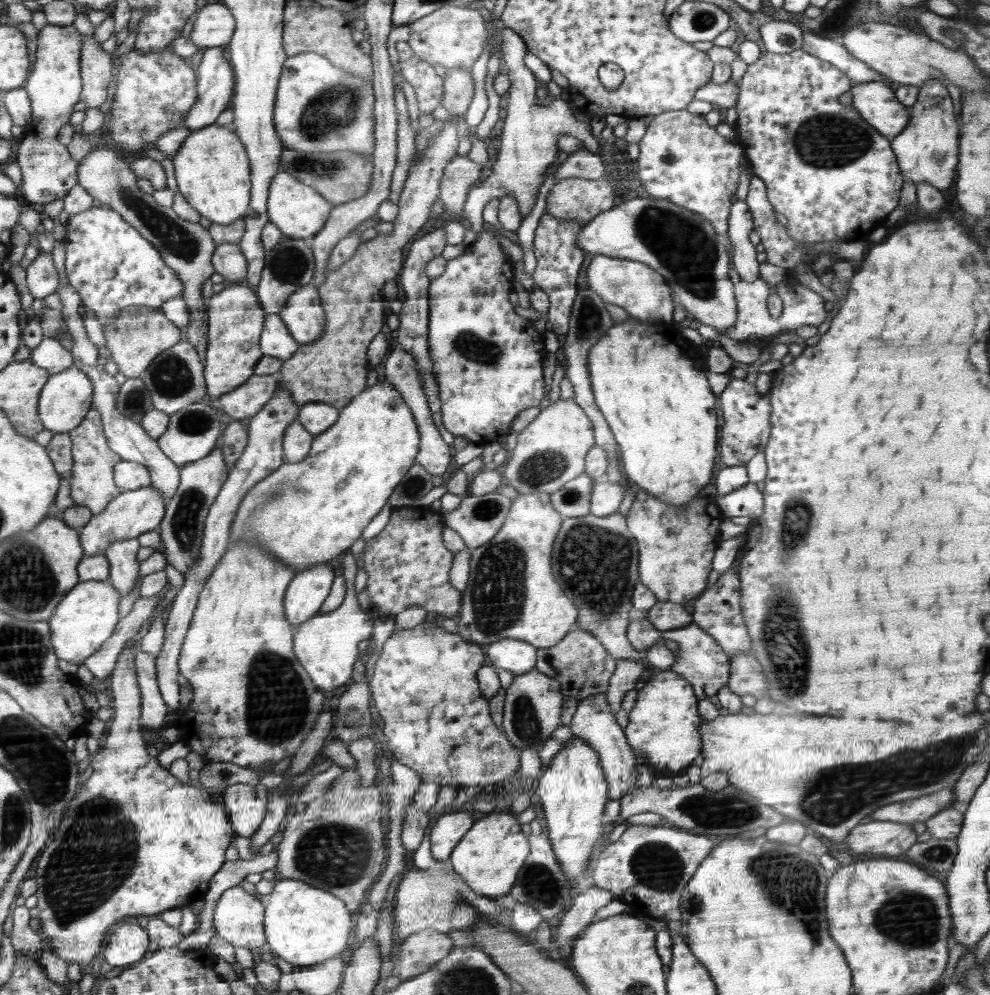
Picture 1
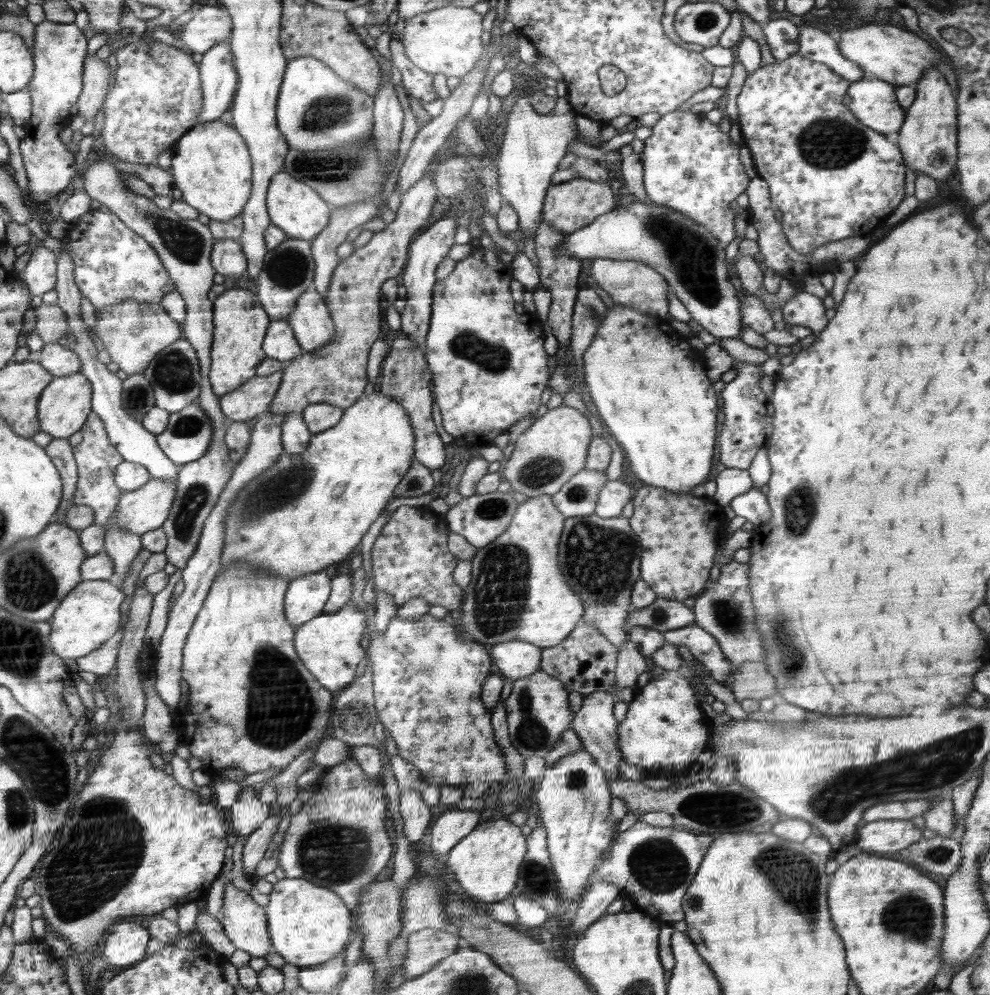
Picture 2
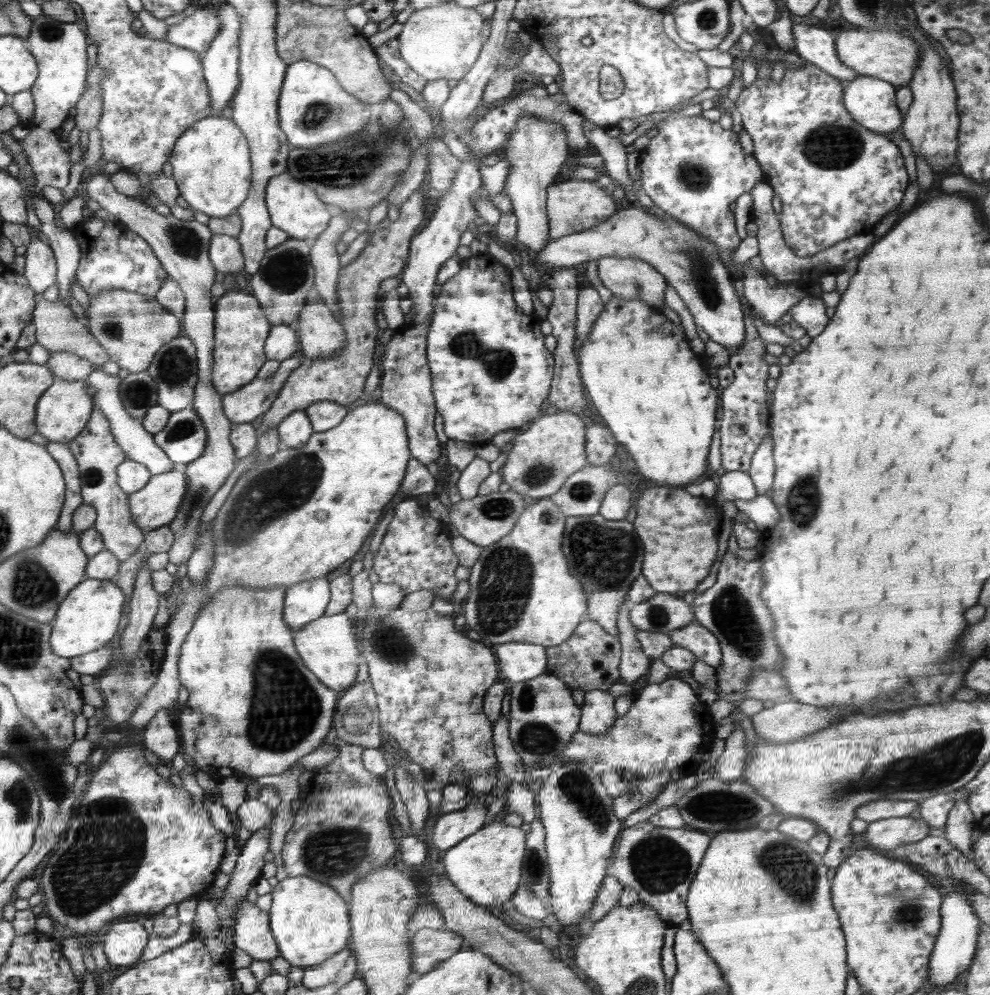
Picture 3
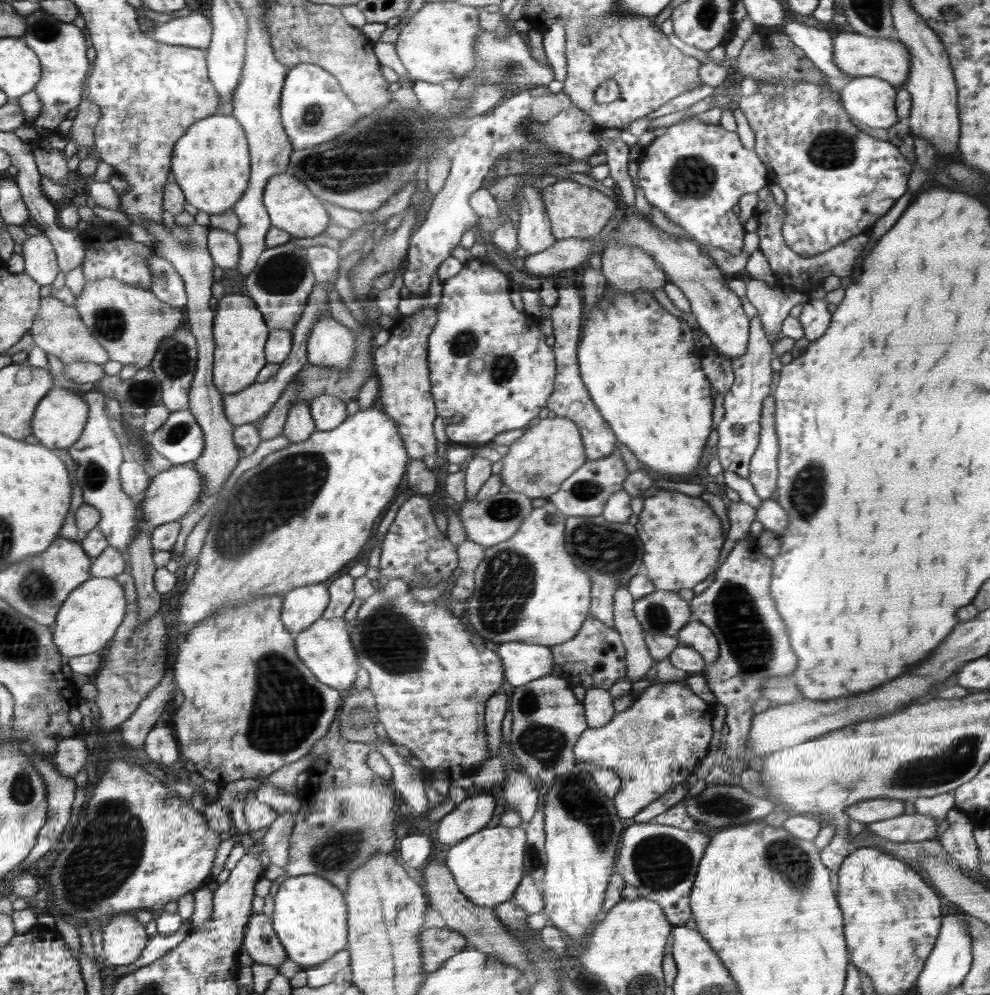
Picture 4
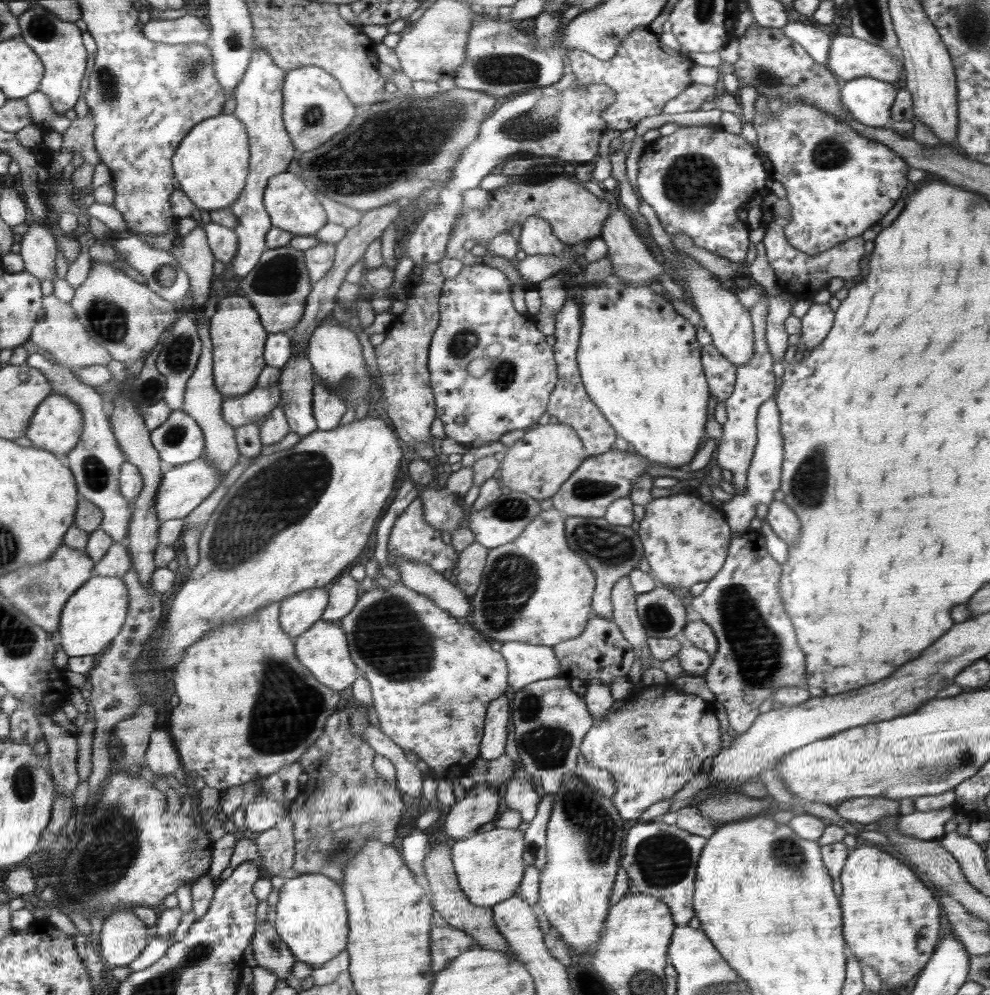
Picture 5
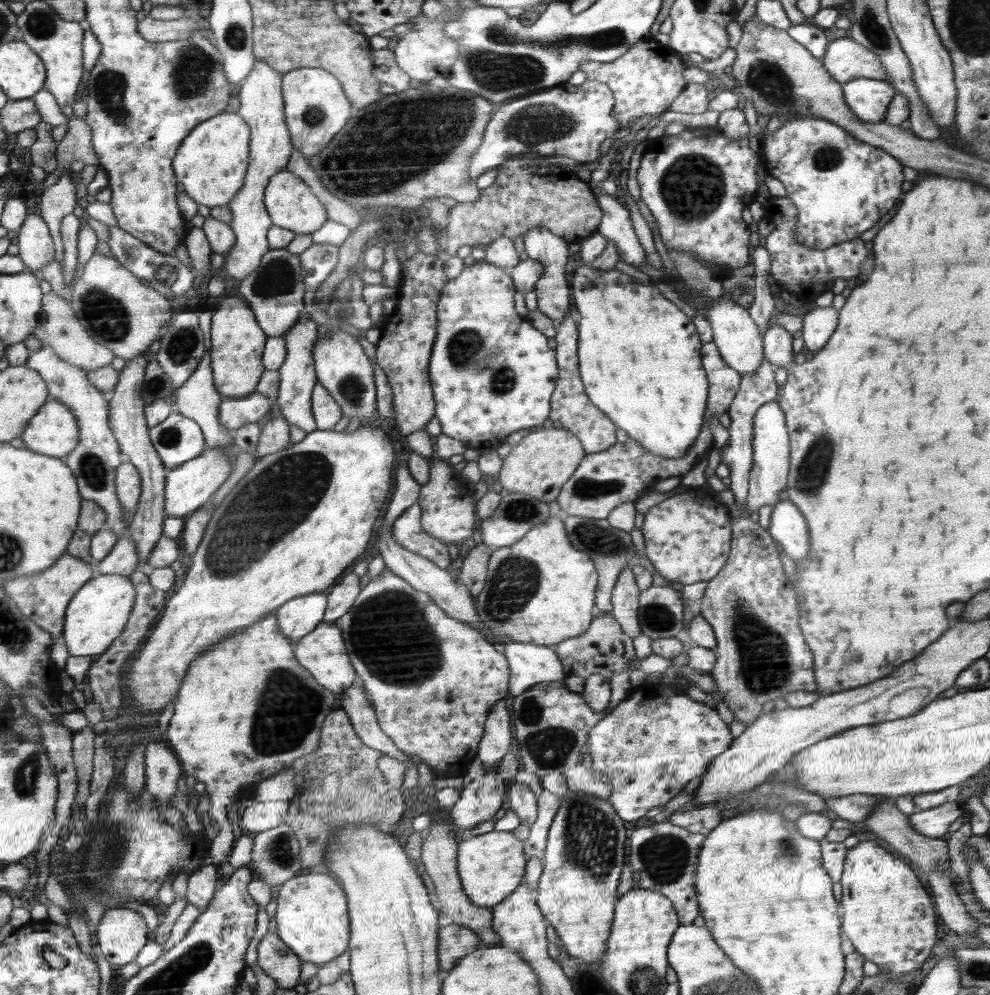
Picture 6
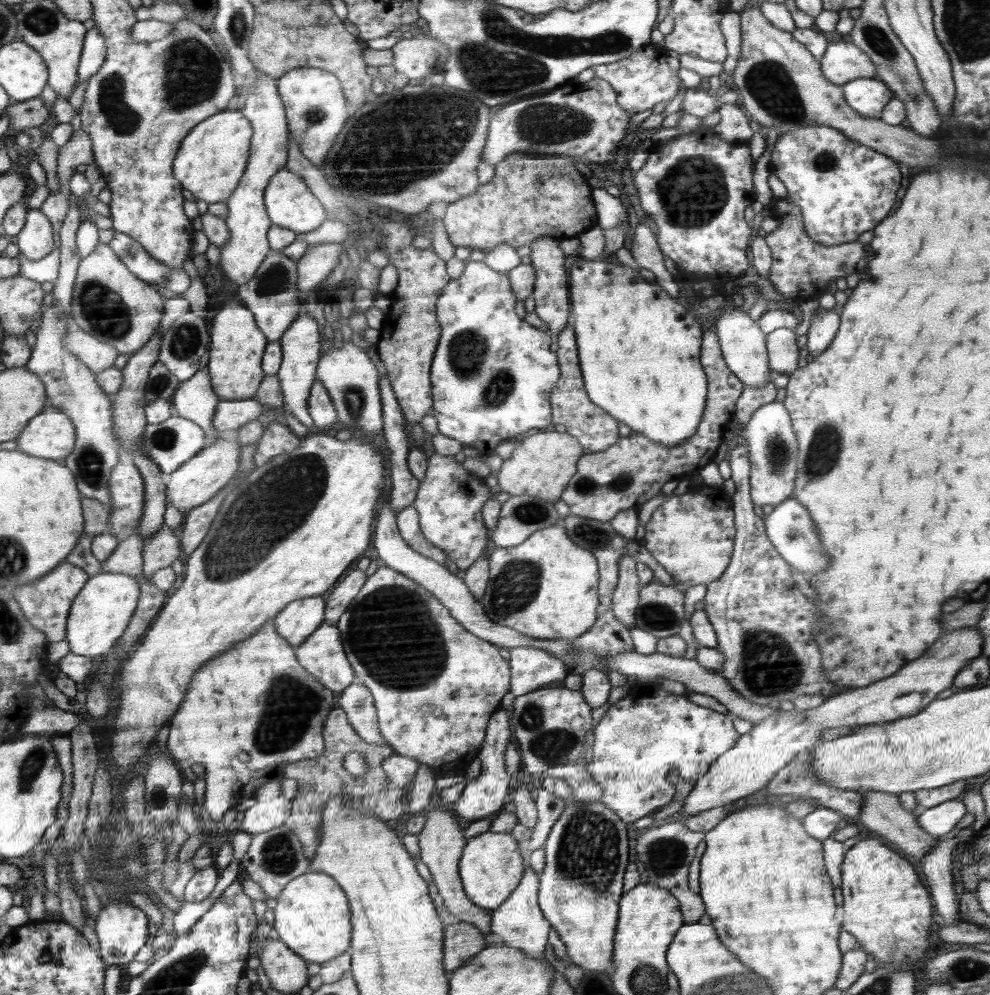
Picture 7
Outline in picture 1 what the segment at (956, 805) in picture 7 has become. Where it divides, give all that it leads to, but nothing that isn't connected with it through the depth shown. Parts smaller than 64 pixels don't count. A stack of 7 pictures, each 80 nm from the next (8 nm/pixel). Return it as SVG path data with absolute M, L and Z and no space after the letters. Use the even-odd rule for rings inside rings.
M873 821L854 827L845 842L856 857L894 858L916 844L917 836L910 823Z

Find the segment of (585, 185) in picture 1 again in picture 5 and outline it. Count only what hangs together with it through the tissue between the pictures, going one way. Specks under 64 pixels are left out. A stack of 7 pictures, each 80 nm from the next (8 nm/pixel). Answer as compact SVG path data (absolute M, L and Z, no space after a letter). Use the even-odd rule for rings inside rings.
M556 175L542 176L535 183L510 183L489 192L488 208L484 212L465 209L457 220L450 236L446 255L449 258L469 261L470 253L464 244L472 240L492 240L503 232L510 232L514 224L524 224L530 217L542 217L549 221L553 233L566 245L600 236L602 228L610 216L610 206L606 200L596 198L578 182Z

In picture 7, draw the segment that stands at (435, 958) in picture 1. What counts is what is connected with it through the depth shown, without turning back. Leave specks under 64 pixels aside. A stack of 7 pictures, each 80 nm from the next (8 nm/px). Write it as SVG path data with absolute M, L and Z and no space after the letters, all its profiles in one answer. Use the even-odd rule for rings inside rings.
M459 922L448 925L445 930L445 967L453 972L467 964L480 951L484 951L486 940L482 930L470 923Z

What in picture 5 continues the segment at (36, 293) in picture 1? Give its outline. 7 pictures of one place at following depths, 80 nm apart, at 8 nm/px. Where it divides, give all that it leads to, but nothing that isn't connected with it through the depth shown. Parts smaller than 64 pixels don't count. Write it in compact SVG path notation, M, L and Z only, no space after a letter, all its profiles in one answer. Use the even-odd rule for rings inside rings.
M33 222L28 224L28 231L19 243L24 271L40 280L52 280L52 274L56 272L56 244L52 234L39 222Z

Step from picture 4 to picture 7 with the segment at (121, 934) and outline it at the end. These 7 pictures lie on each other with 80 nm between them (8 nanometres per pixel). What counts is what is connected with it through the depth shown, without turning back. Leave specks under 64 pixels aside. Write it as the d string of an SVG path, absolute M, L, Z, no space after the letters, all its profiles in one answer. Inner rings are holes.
M113 900L102 906L92 922L100 943L100 952L107 965L126 967L148 938L149 915L130 902Z

